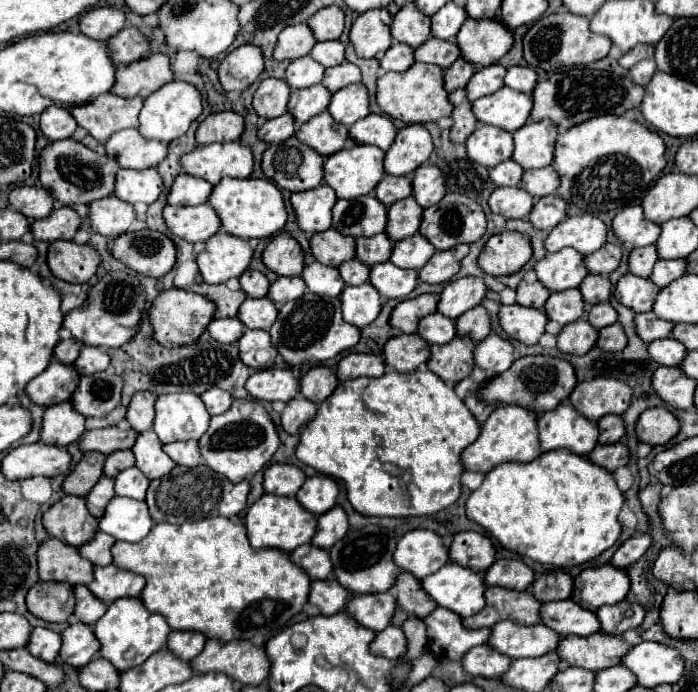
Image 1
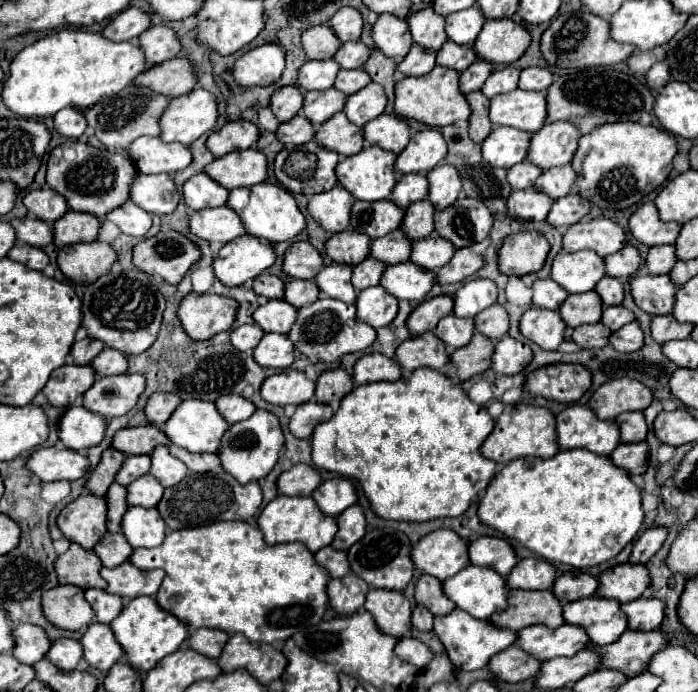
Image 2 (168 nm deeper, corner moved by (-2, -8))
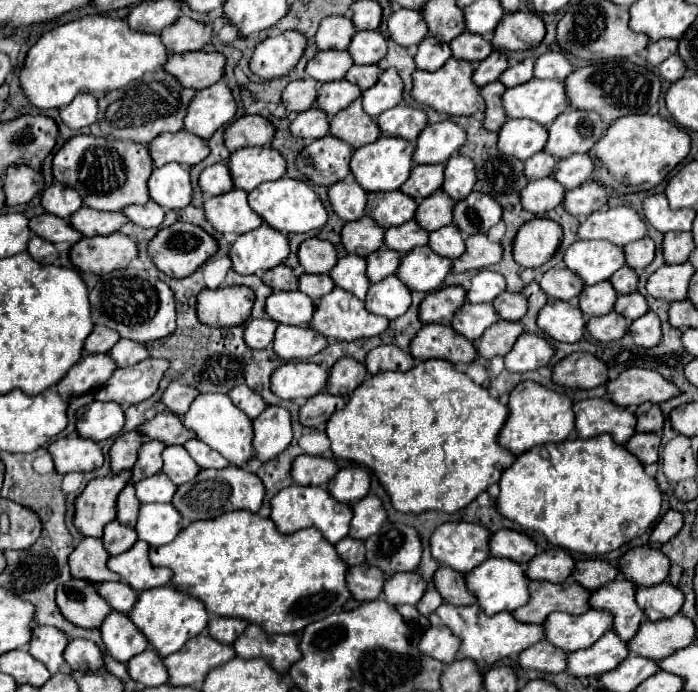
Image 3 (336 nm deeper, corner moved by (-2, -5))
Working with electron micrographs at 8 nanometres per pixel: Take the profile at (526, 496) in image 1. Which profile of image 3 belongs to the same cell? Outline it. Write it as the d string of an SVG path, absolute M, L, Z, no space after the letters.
M602 435L594 439L566 439L558 445L534 447L516 457L500 479L500 493L496 509L502 517L518 523L526 531L544 533L546 541L570 553L598 557L610 553L632 539L644 535L660 513L662 493L658 483L644 473L642 463L632 457L624 445L616 445L612 437Z

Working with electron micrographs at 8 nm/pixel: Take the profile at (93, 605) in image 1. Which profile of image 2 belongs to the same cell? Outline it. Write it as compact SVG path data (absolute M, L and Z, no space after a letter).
M98 588L86 590L86 600L94 608L96 620L104 622L104 624L110 624L122 612L122 608L124 608L124 600L120 596L108 594L108 592L98 590Z

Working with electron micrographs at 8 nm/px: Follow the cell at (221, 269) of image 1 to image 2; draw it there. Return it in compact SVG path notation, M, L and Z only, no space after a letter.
M244 234L224 244L224 248L218 252L218 258L214 260L214 272L222 284L240 286L268 270L274 262L276 252L272 244Z

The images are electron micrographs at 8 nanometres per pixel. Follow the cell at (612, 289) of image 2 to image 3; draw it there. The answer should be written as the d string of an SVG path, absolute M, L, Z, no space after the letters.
M622 267L618 269L610 279L608 279L614 287L614 291L618 295L628 295L632 291L636 291L636 285L638 285L638 275L630 269L630 267Z

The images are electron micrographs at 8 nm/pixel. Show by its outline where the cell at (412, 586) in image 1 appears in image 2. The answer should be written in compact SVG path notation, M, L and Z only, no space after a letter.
M422 574L416 584L416 602L418 602L418 606L428 608L434 616L444 616L456 608L452 604L452 600L448 600L448 596L444 596L442 582L428 574Z

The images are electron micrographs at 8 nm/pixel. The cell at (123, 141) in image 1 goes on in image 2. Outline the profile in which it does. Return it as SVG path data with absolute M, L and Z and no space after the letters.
M142 136L128 148L138 172L142 174L174 174L192 162L192 152L184 144L168 144L160 138Z

